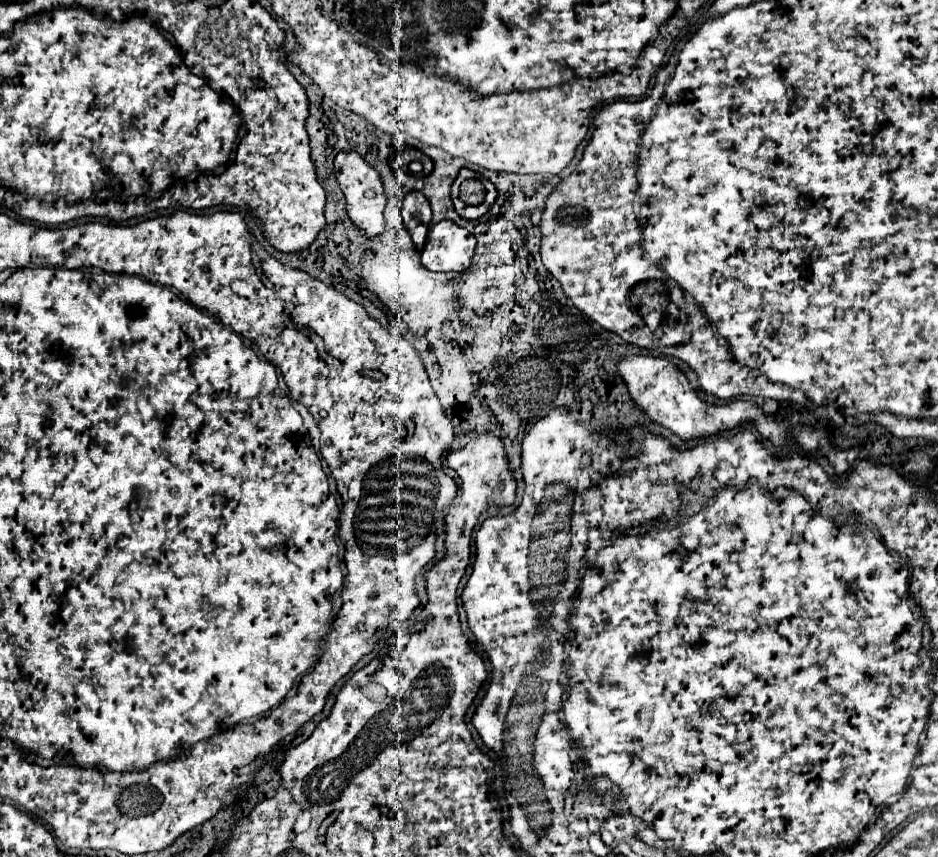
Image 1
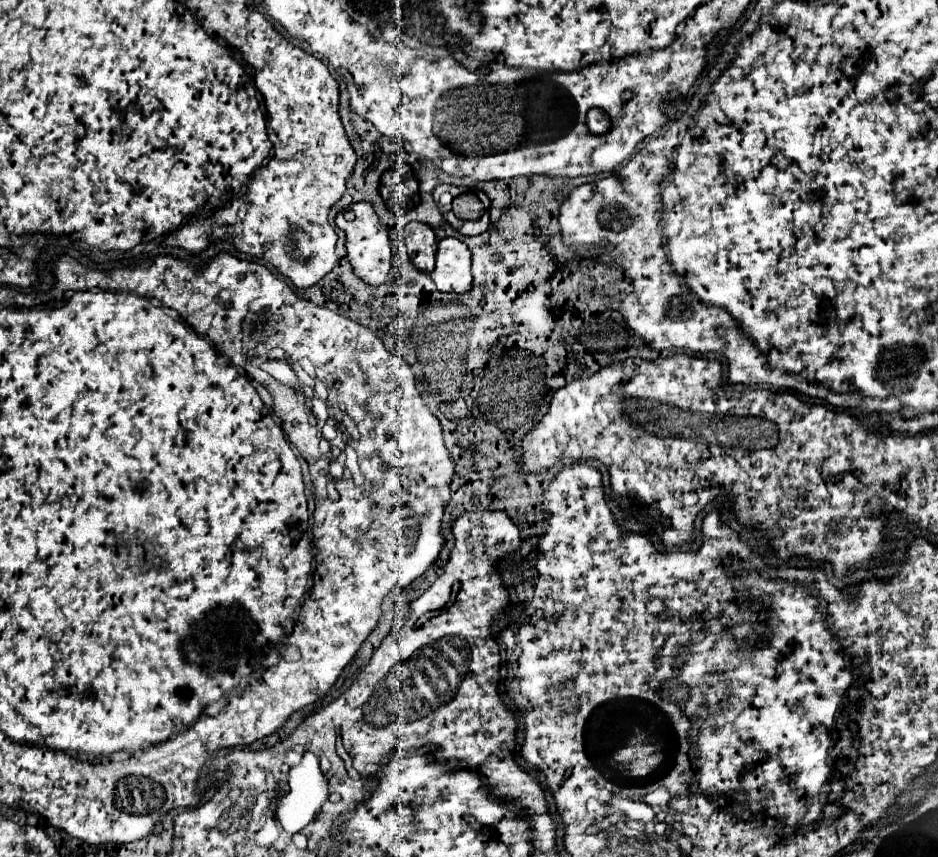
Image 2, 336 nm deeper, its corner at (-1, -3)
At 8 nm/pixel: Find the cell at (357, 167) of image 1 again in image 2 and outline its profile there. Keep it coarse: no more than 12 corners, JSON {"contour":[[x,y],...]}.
{"contour":[[370,203],[336,225],[354,275],[372,287],[392,276],[390,239]]}

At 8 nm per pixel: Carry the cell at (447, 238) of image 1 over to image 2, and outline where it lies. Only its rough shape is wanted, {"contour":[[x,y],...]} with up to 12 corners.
{"contour":[[442,239],[430,275],[444,293],[470,291],[468,247]]}

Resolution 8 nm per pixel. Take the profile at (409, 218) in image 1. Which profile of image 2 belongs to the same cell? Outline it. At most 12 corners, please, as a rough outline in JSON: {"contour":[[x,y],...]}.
{"contour":[[410,223],[402,241],[414,267],[434,269],[438,247],[426,223]]}

